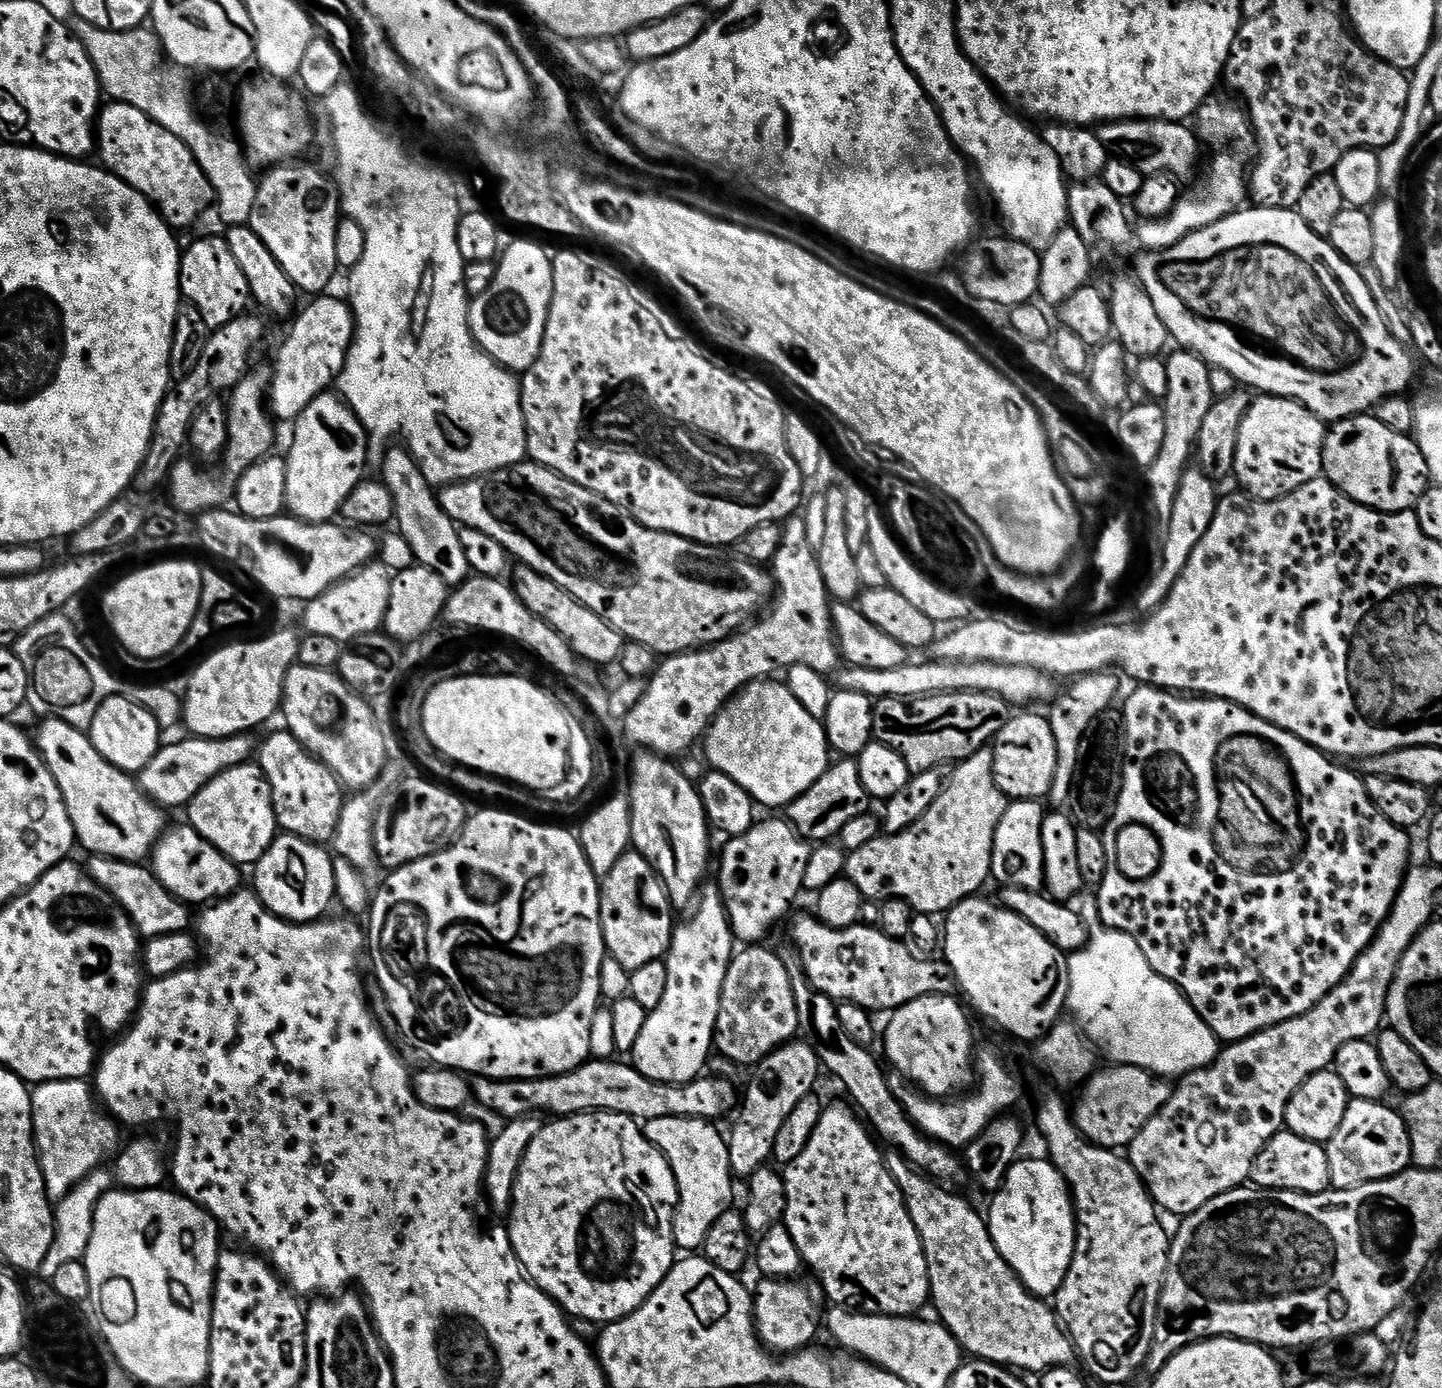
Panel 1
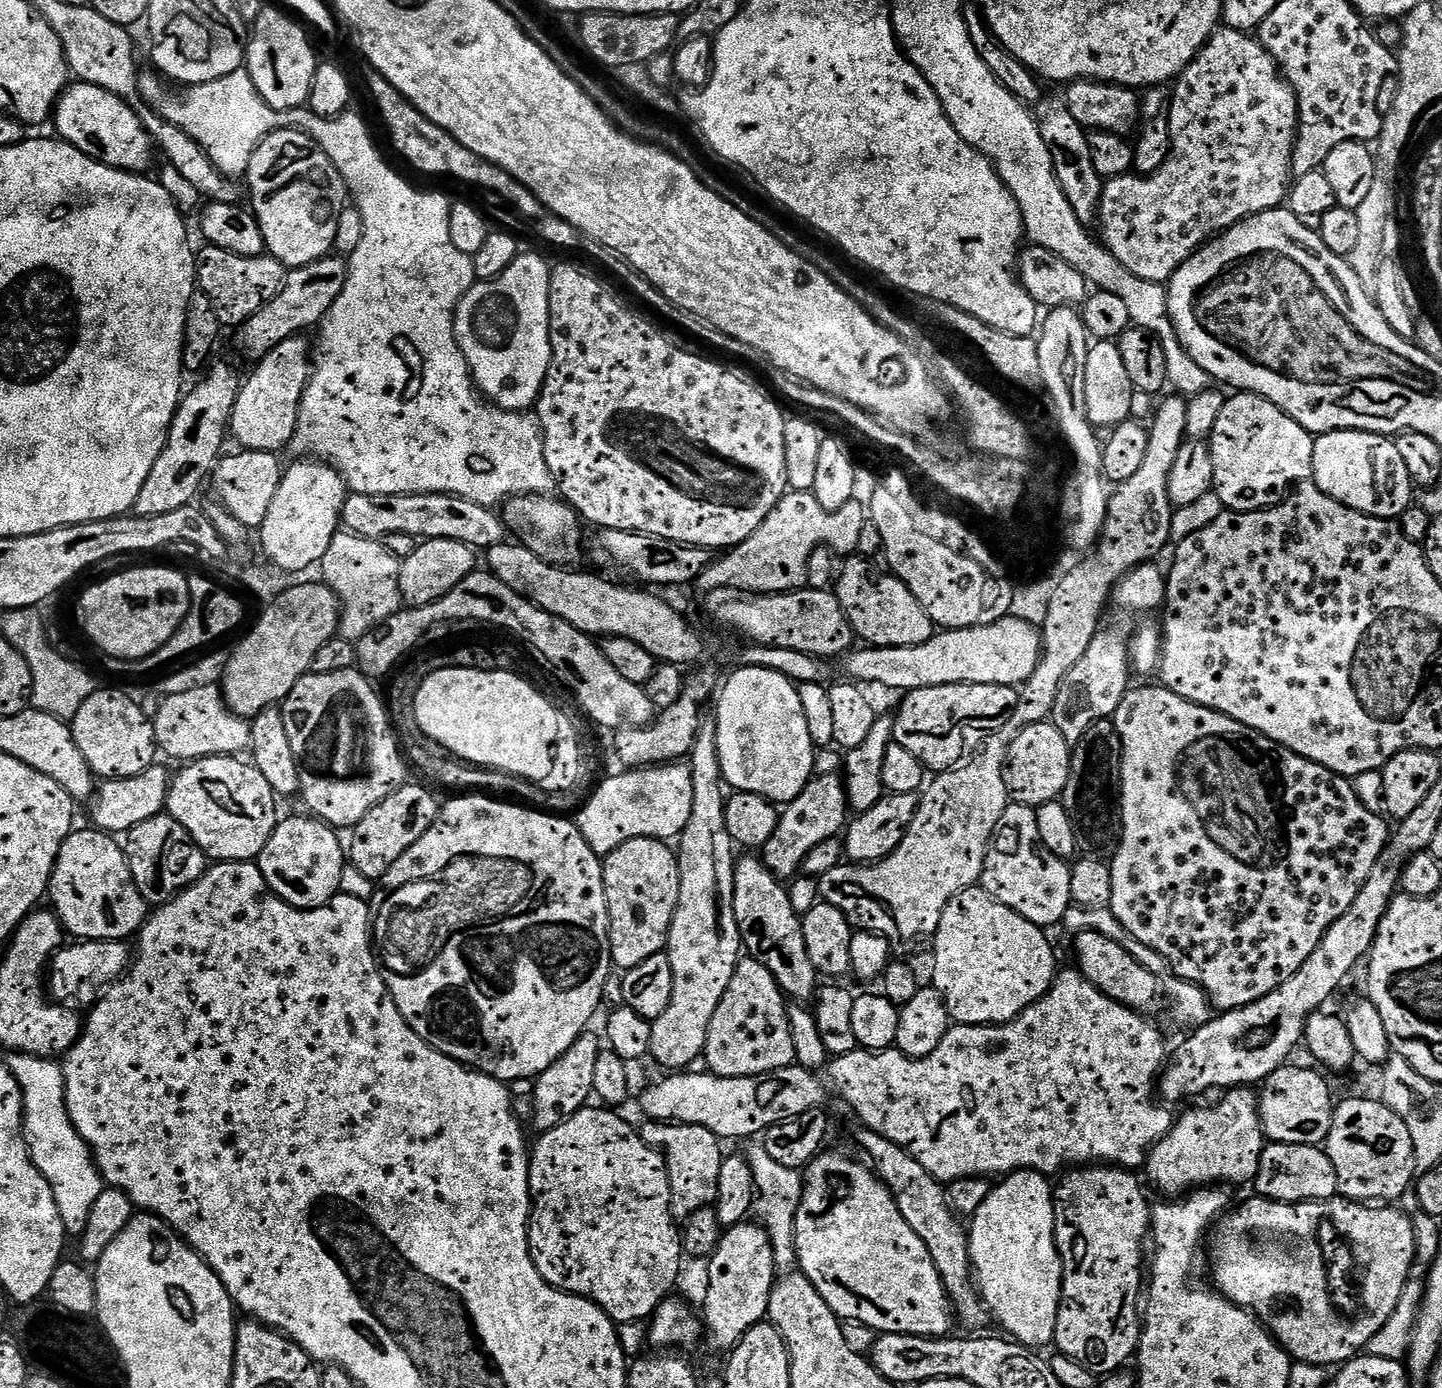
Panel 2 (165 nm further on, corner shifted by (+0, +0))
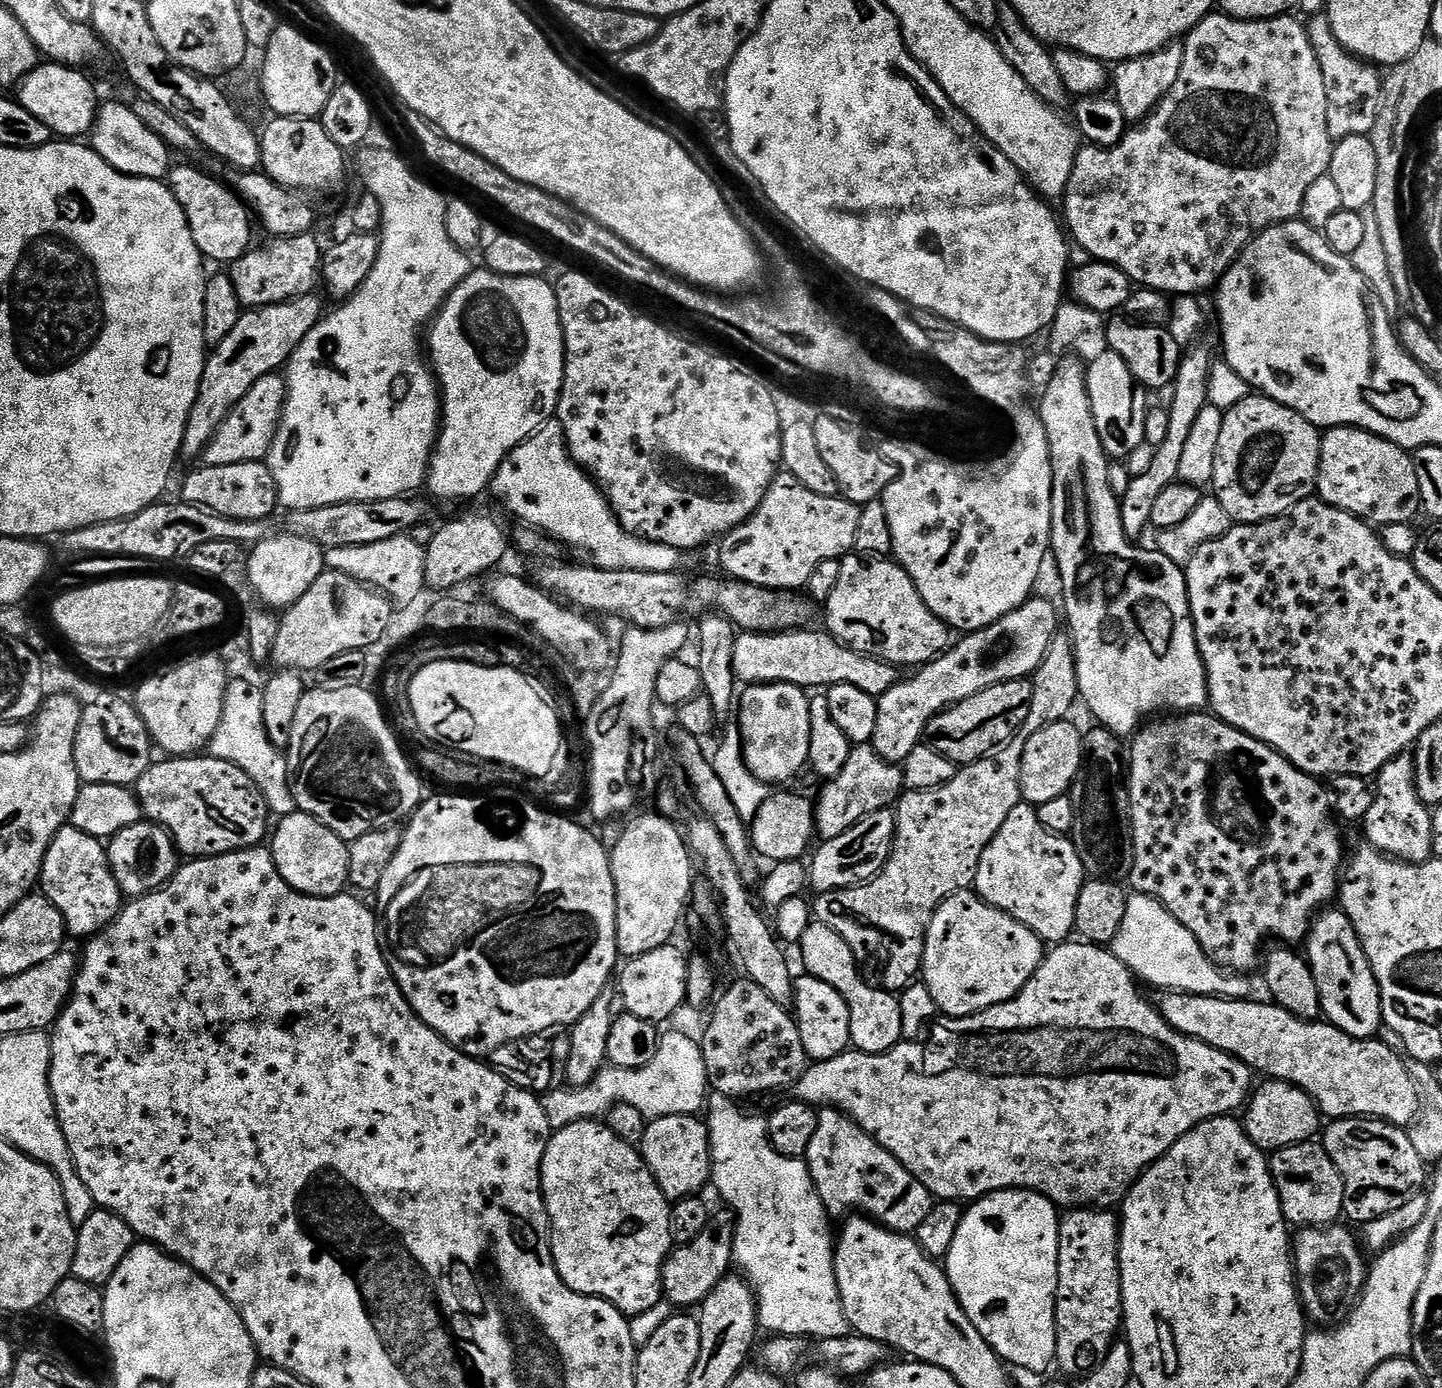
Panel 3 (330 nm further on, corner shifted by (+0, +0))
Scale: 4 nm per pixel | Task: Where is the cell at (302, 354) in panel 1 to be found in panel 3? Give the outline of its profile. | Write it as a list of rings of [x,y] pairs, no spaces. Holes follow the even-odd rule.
[[[280,374],[263,376],[230,410],[224,424],[218,426],[212,441],[206,446],[202,460],[207,466],[234,466],[238,462],[267,461],[268,451],[284,417],[284,401],[288,399],[288,385]]]

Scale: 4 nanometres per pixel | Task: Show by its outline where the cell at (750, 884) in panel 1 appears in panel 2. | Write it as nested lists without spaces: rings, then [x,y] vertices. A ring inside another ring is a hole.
[[[839,775],[819,776],[808,781],[798,798],[783,805],[778,826],[770,836],[770,842],[766,842],[762,849],[764,864],[781,881],[791,881],[803,869],[806,854],[810,854],[818,842],[826,842],[826,838],[831,836],[840,836],[849,823],[850,805],[845,781]]]

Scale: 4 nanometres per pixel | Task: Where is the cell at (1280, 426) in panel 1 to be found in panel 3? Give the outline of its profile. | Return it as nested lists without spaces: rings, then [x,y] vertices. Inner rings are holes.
[[[1249,394],[1224,413],[1210,485],[1214,499],[1238,524],[1257,524],[1288,512],[1316,492],[1321,439],[1321,429],[1302,414],[1266,395]]]

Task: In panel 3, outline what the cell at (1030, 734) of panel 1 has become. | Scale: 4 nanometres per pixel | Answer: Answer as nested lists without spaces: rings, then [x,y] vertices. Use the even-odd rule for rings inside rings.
[[[1067,719],[1048,724],[1038,730],[1024,747],[1020,771],[1020,794],[1025,804],[1033,806],[1069,795],[1074,778],[1082,762],[1084,737]]]

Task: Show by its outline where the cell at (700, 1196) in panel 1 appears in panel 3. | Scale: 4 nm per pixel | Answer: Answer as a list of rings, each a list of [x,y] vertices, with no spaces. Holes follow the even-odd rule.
[[[699,1115],[663,1116],[657,1120],[648,1120],[638,1151],[654,1174],[662,1194],[670,1202],[703,1193],[703,1188],[709,1187],[712,1178],[712,1147],[707,1123]]]

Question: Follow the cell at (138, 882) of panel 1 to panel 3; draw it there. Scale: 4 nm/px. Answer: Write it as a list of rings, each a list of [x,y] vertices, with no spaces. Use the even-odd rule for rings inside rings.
[[[66,826],[58,830],[46,850],[38,881],[39,891],[58,906],[68,927],[68,936],[91,938],[114,922],[122,907],[122,893],[108,861],[105,841]]]

